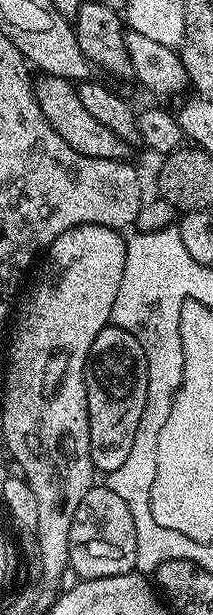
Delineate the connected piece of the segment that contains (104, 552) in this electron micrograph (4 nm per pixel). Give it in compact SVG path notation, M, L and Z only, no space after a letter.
M96 483L90 491L86 491L86 499L78 503L78 511L74 511L74 523L70 523L70 559L68 564L71 572L80 579L90 577L109 577L131 573L136 567L136 552L138 539L134 527L134 515L130 515L130 507L114 491L110 491L107 484Z

